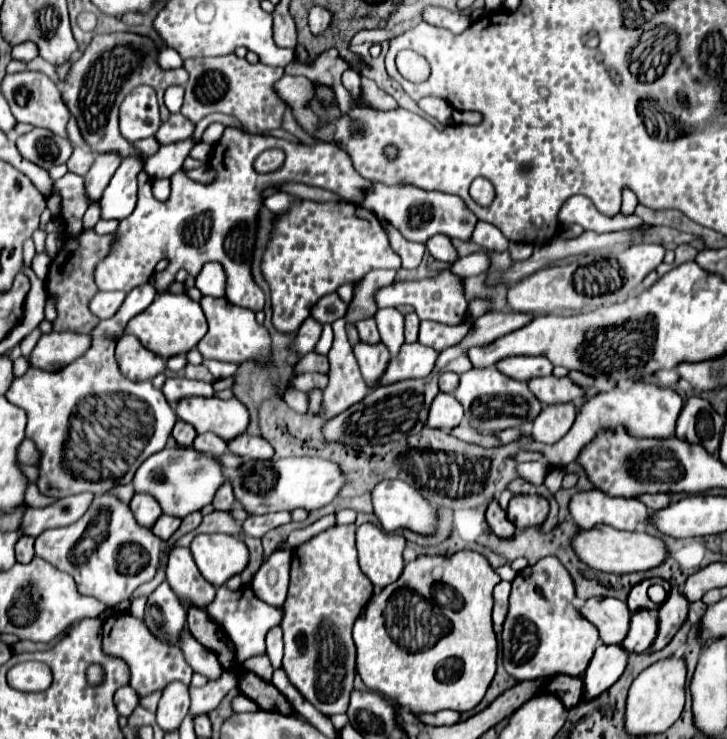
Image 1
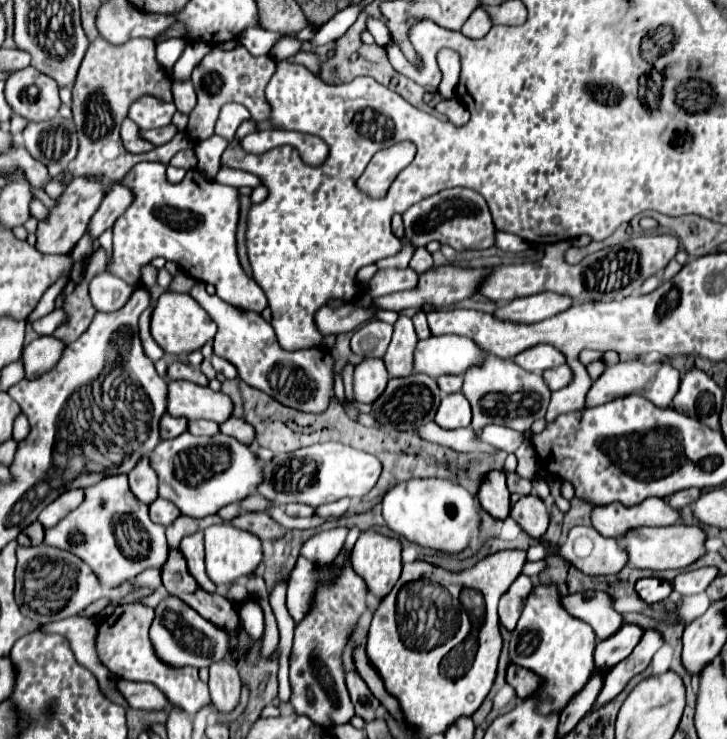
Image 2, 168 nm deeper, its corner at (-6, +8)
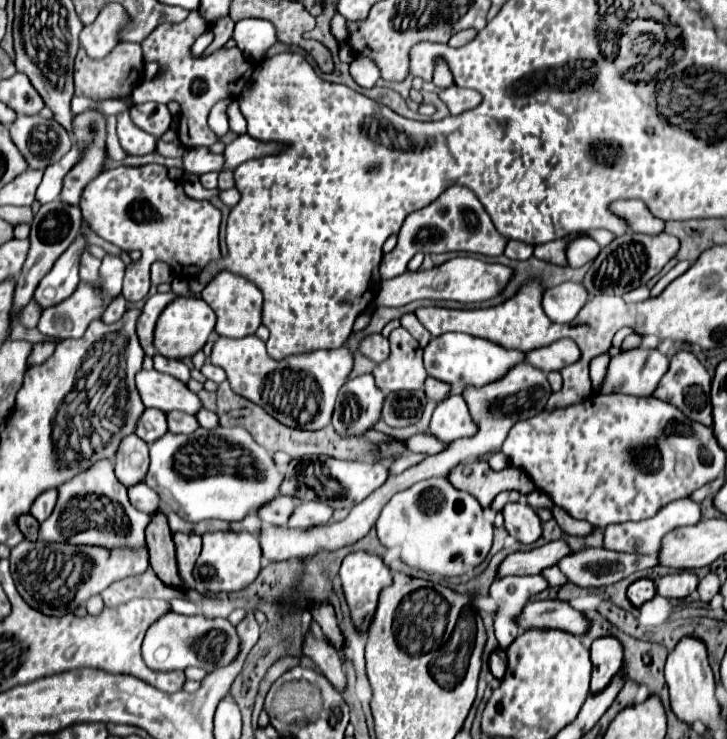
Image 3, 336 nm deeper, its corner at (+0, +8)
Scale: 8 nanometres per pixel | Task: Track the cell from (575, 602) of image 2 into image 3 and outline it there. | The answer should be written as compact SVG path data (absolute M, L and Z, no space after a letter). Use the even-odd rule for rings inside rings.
M557 599L527 603L519 617L519 625L521 629L529 627L563 629L577 637L583 637L589 631L589 619L569 603Z

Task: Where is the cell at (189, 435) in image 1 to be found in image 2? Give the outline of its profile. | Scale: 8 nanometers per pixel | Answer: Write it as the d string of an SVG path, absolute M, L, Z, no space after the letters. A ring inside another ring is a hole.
M163 415L159 421L159 435L161 439L171 439L181 435L187 429L187 419L183 417L171 417L171 415Z

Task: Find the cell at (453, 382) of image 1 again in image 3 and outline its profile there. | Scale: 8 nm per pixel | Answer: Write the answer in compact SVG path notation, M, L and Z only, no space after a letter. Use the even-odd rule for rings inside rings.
M433 377L425 379L425 393L429 401L441 401L449 395L449 391L451 391L451 385L445 385L445 381L437 381Z

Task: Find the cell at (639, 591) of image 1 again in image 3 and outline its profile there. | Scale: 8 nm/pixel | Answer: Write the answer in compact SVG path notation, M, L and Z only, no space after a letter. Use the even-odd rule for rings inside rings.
M639 579L627 589L627 597L635 607L641 607L643 603L651 601L655 595L657 595L657 589L651 579Z

